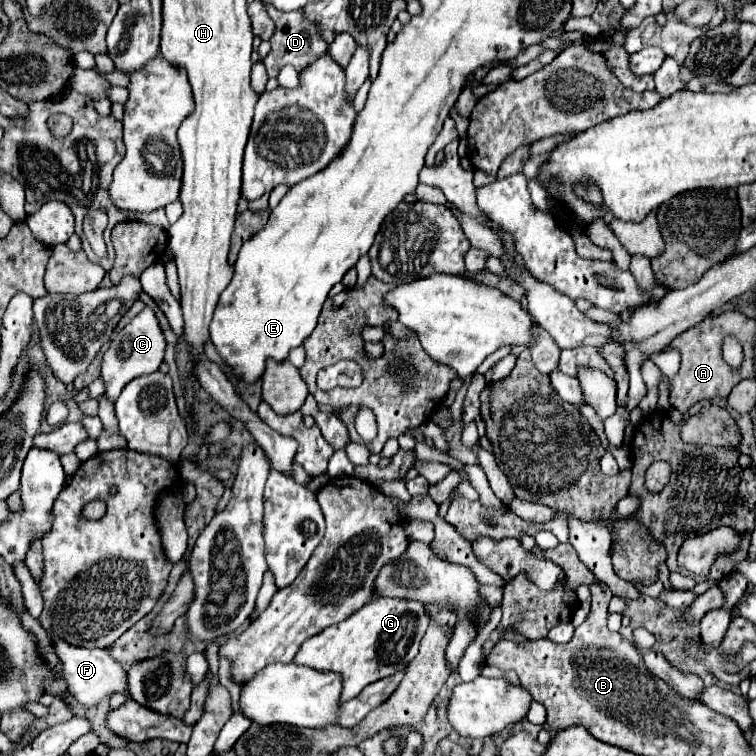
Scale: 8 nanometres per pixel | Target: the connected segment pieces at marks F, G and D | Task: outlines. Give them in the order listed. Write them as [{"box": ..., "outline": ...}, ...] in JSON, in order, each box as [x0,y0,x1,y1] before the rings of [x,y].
[{"box":[52,638,128,708],"outline":[[[52,638],[54,644],[54,652],[62,664],[60,668],[60,676],[66,680],[66,688],[70,690],[70,694],[82,702],[84,706],[92,708],[96,706],[102,698],[106,698],[108,694],[118,694],[118,692],[128,692],[126,688],[126,672],[122,670],[122,666],[108,654],[108,650],[88,650],[88,648],[74,648],[62,640]]]},{"box":[292,598,428,704],"outline":[[[376,598],[360,608],[354,616],[306,640],[292,662],[310,666],[318,672],[342,674],[340,702],[344,704],[350,698],[356,698],[368,684],[390,678],[404,670],[418,654],[418,646],[426,628],[428,616],[422,602],[404,598]]]},{"box":[262,8,328,78],"outline":[[[268,8],[268,16],[276,22],[276,32],[270,38],[272,50],[266,58],[262,58],[262,64],[266,66],[266,72],[270,78],[276,78],[280,68],[284,68],[286,64],[292,64],[298,72],[302,72],[306,66],[310,66],[312,62],[316,62],[322,54],[326,54],[328,44],[322,40],[322,36],[318,36],[318,28],[314,28],[314,24],[310,24],[304,16],[302,10],[294,10],[294,12],[280,12],[276,8]]]}]

